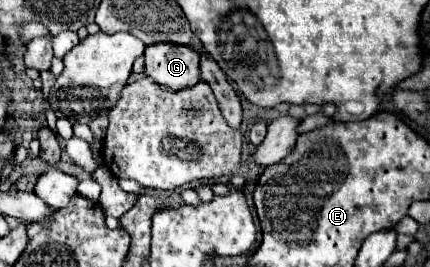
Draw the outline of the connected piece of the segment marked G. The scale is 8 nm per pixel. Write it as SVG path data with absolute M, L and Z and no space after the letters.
M153 44L145 50L145 76L169 90L185 90L201 82L199 54L189 46Z

